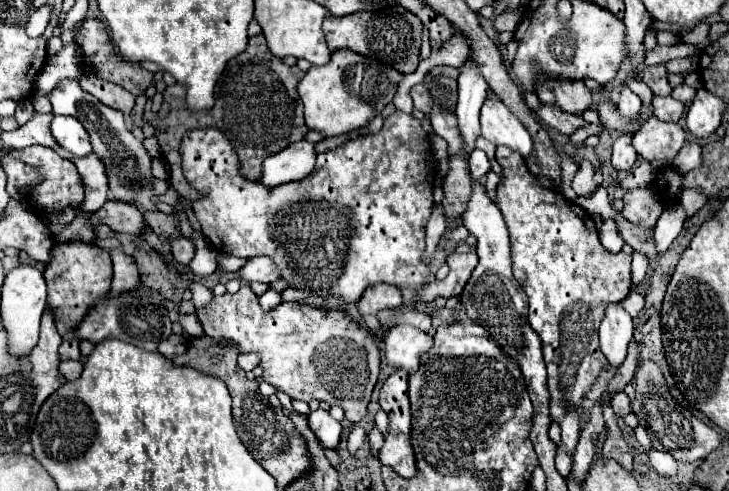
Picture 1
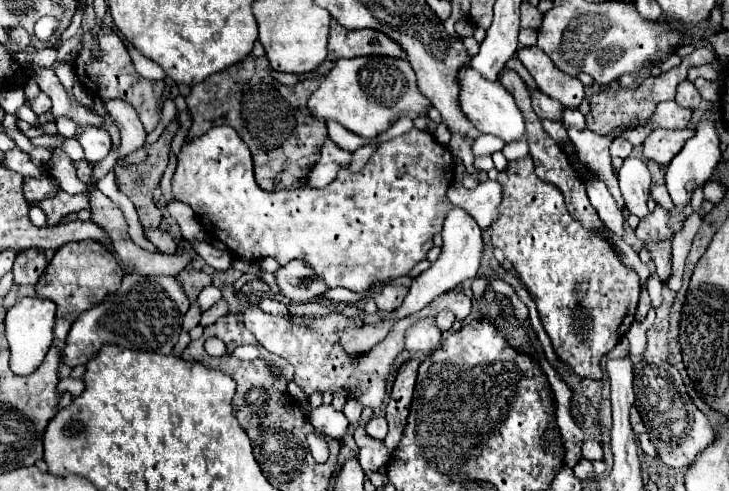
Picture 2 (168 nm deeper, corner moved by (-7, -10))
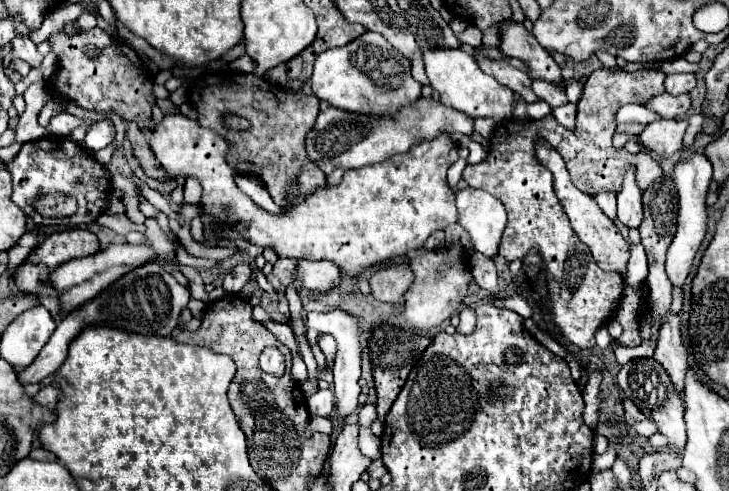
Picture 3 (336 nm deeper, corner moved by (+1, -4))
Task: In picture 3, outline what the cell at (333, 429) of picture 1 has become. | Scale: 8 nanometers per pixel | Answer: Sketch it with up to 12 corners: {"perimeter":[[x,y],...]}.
{"perimeter":[[331,389],[307,397],[309,415],[331,417],[335,395]]}

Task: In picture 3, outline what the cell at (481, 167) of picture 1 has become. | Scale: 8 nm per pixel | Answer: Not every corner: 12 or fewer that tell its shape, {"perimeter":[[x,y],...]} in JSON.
{"perimeter":[[457,189],[459,223],[495,257],[507,213],[483,189]]}

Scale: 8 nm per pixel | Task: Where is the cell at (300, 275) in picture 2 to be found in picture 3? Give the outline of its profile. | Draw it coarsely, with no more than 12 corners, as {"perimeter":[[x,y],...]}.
{"perimeter":[[297,259],[295,281],[309,293],[341,283],[331,261]]}

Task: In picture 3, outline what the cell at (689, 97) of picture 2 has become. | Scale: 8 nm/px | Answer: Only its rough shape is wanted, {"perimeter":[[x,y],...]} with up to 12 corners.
{"perimeter":[[667,75],[665,91],[689,93],[695,75]]}

